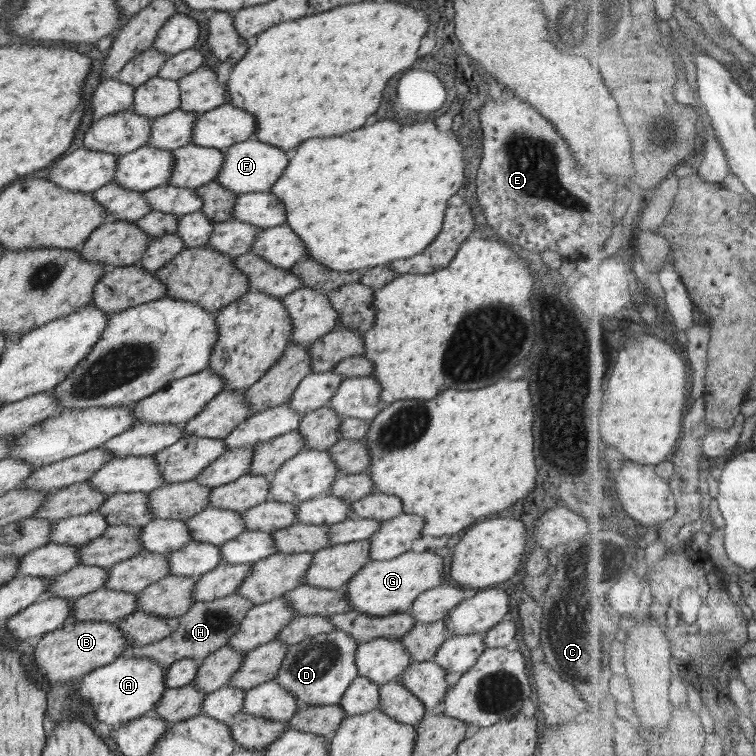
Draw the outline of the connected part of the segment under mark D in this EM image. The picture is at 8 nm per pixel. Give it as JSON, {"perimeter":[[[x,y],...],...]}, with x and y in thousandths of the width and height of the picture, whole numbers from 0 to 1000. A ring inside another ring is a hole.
{"perimeter":[[[451,833],[423,837],[396,851],[381,852],[376,873],[362,898],[390,921],[398,935],[448,931],[458,911],[474,896],[470,880],[474,853],[471,847]]]}

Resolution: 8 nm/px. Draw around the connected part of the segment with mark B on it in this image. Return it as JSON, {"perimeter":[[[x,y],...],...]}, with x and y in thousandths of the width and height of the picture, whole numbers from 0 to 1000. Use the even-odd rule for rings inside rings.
{"perimeter":[[[108,820],[90,823],[46,848],[45,865],[42,865],[45,889],[63,897],[67,903],[97,902],[126,884],[146,878],[169,854],[175,854],[173,849],[155,831],[152,823]]]}

